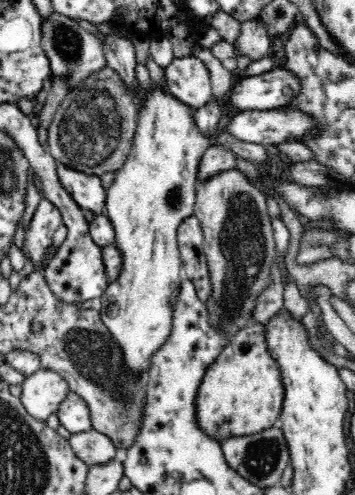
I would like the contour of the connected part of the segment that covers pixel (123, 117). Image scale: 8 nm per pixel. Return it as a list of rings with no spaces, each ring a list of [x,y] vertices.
[[[106,67],[64,97],[46,128],[46,147],[58,164],[76,172],[98,177],[116,172],[124,166],[132,148],[138,113],[138,107],[118,73]]]

